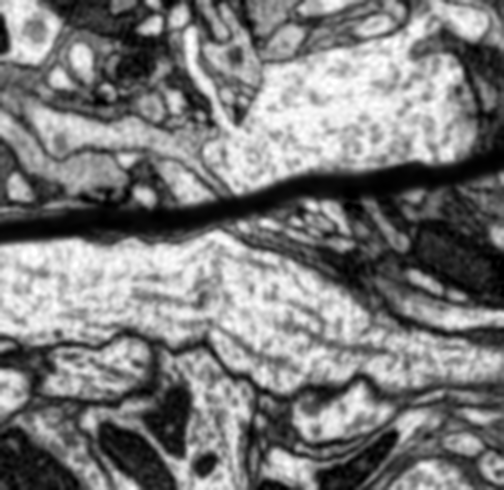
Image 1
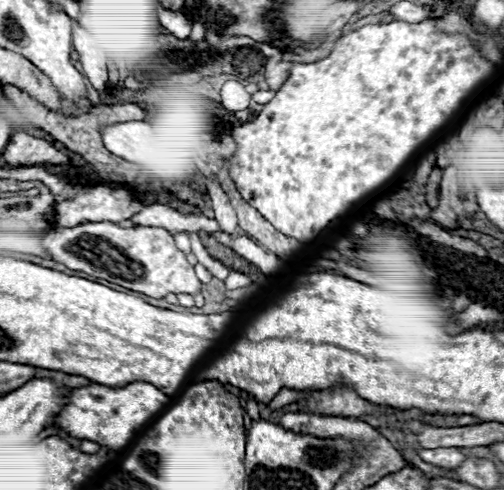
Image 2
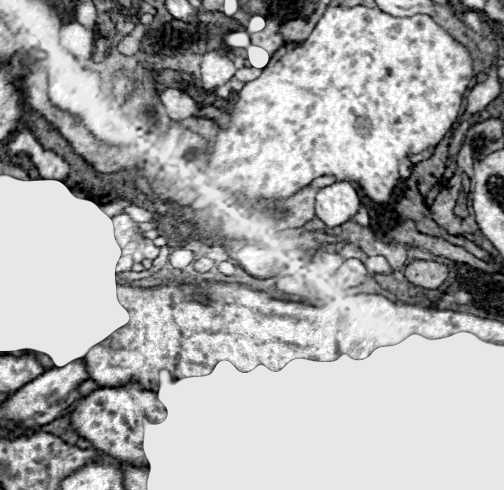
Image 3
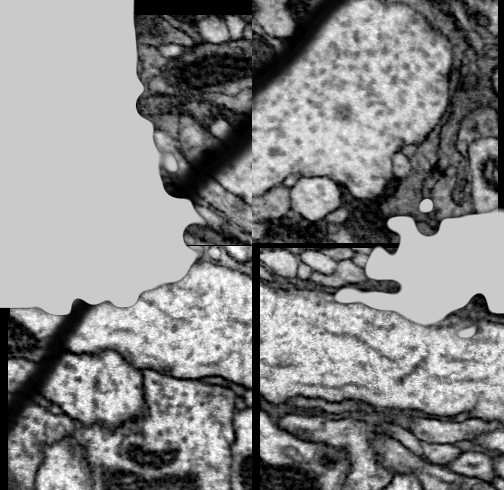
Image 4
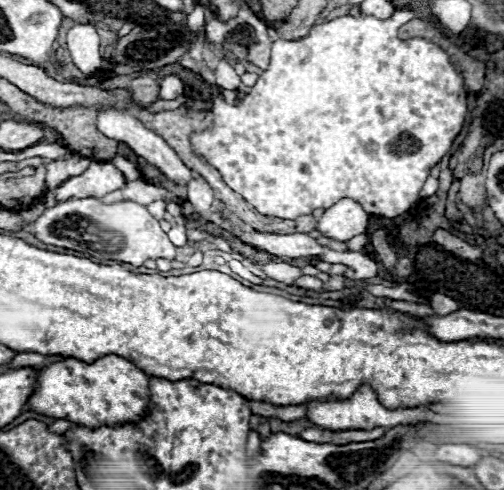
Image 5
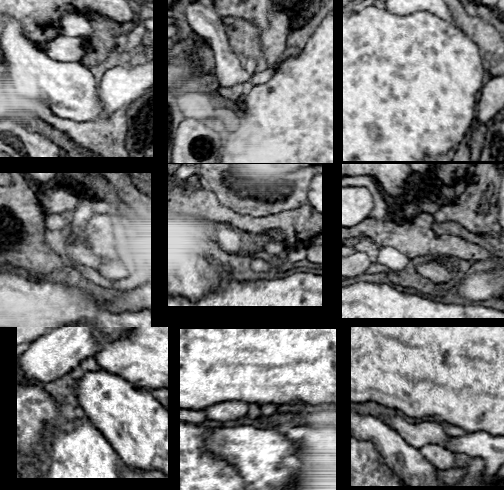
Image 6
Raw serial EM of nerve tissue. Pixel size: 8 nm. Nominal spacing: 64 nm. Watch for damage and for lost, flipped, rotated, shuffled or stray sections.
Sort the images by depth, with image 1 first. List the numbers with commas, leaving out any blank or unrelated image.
1, 5, 2, 4, 3, 6

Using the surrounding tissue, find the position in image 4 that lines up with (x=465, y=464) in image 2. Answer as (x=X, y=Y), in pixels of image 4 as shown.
(x=470, y=458)

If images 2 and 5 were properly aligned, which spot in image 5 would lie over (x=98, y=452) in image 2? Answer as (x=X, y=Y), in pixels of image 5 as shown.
(x=75, y=432)

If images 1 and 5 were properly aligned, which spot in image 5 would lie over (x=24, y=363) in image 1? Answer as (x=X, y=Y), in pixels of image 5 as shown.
(x=11, y=373)

